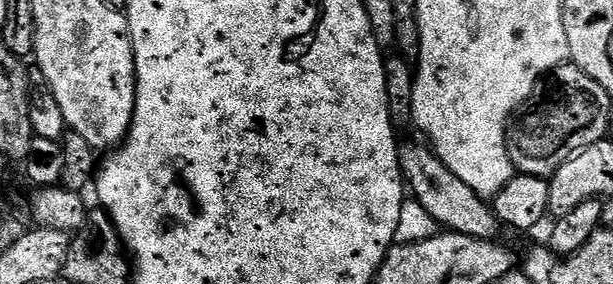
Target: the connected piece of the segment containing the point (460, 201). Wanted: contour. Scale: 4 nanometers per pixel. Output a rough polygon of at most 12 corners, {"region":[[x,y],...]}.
{"region":[[402,142],[408,194],[438,228],[498,238],[492,206],[428,146]]}

